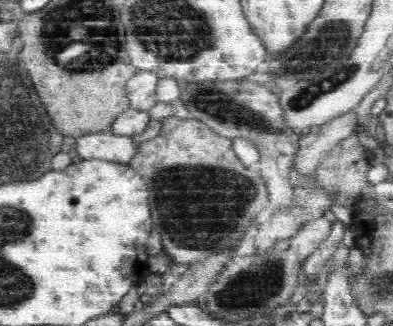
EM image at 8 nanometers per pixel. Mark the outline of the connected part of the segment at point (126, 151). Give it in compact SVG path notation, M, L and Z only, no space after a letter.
M111 129L82 136L76 142L77 154L83 159L99 158L126 165L139 152L140 144L133 135L115 134Z

